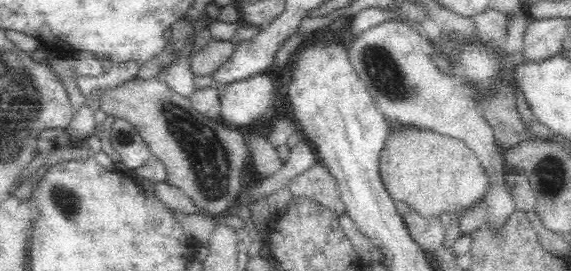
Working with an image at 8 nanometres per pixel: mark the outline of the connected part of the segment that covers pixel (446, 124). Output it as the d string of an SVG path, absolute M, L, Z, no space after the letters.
M387 20L367 29L357 42L347 47L347 51L357 77L388 120L457 138L475 154L488 176L488 187L481 198L487 204L487 210L480 227L494 238L500 236L500 240L503 240L501 232L509 226L511 216L517 211L505 179L509 171L505 162L507 148L497 141L491 121L480 111L463 77L440 68L427 41L409 25L398 21Z

